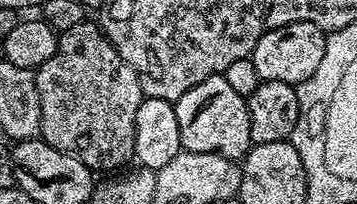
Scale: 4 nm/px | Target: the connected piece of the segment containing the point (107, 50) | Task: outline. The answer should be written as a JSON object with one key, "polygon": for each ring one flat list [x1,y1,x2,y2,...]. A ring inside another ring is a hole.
{"polygon":[[86,20,75,24,75,28,60,31,57,51,43,65,37,67,35,73,41,109,41,141,75,156,94,172,120,171,126,165,124,162,133,158,135,112,139,110,143,95,137,73,105,39,100,25,96,21]]}

